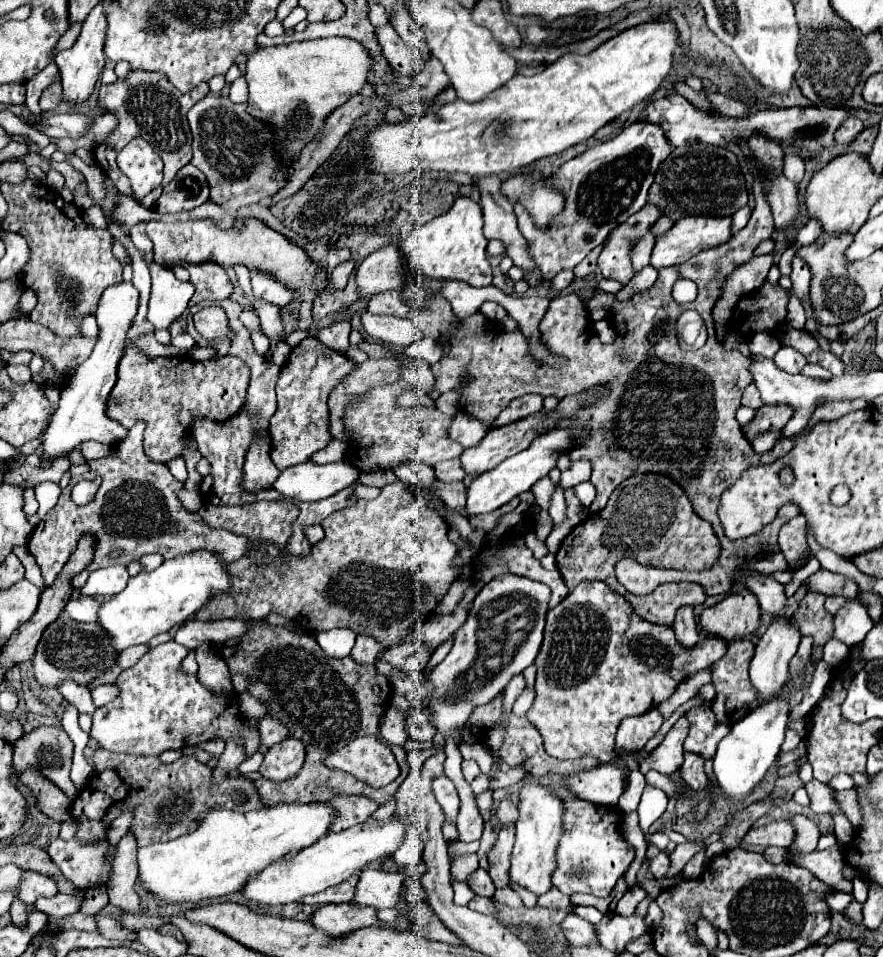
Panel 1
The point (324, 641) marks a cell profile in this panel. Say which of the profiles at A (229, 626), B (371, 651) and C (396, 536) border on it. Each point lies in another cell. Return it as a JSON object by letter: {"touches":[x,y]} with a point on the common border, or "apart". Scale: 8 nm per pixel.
{"A":"apart","B":{"touches":[353,645]},"C":{"touches":[336,627]}}

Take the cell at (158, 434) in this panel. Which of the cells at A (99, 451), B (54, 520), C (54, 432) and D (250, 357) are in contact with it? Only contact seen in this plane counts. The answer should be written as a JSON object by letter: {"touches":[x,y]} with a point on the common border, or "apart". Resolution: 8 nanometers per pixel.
{"A":"apart","B":{"touches":[142,444]},"C":{"touches":[116,372]},"D":{"touches":[245,393]}}

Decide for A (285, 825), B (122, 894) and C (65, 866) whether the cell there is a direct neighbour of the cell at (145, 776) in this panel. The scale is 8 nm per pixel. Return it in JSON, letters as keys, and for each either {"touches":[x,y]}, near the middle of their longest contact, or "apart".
{"A":{"touches":[184,834]},"B":{"touches":[135,839]},"C":{"touches":[89,842]}}

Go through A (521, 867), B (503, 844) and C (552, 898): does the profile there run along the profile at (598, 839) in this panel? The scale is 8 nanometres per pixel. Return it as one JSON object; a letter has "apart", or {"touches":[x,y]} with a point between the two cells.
{"A":{"touches":[557,843]},"B":"apart","C":{"touches":[561,891]}}

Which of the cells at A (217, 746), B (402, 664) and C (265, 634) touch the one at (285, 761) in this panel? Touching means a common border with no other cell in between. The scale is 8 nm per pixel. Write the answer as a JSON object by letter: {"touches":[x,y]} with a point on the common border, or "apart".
{"A":"apart","B":"apart","C":{"touches":[303,761]}}

